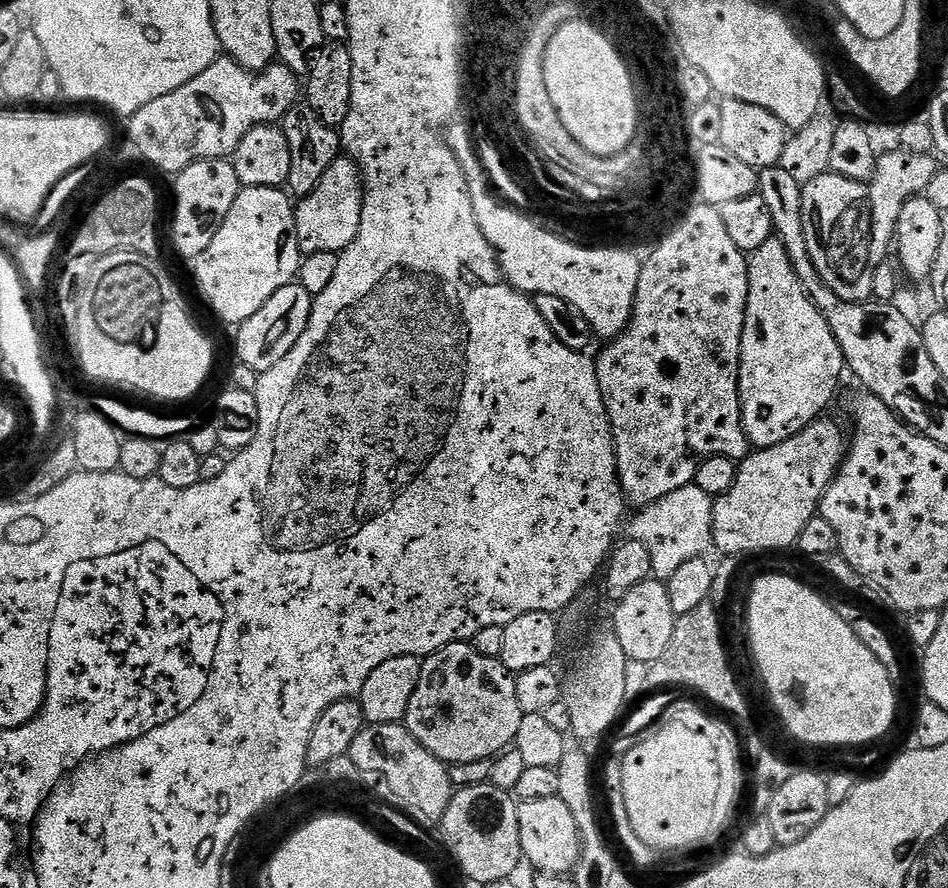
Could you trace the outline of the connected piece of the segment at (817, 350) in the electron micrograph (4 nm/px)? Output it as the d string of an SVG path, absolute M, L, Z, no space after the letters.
M775 238L758 246L748 256L748 301L740 351L740 409L749 445L753 449L778 446L778 442L794 438L794 434L821 419L836 396L840 375L845 372L842 350L826 318L806 298L806 290L802 290L802 282L794 274L786 246Z

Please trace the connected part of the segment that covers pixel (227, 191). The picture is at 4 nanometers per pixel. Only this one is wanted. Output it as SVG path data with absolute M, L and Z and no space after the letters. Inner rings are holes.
M227 159L199 160L186 170L175 173L176 180L176 217L172 220L172 244L182 259L194 262L214 242L214 234L218 234L218 226L226 222L226 214L230 214L230 206L234 206L234 198L240 193L238 174L234 174L234 166Z

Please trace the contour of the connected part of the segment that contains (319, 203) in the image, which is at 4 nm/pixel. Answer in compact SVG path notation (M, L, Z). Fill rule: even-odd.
M341 154L326 170L322 182L309 196L296 204L298 242L304 256L323 252L342 253L358 238L364 205L364 185L359 164L347 154Z

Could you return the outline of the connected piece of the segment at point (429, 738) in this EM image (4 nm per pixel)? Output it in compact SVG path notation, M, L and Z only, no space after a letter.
M461 642L448 644L423 661L418 690L414 690L414 698L410 698L410 710L406 710L402 723L422 746L426 746L426 750L430 750L430 754L451 766L499 756L515 741L524 715L518 706L515 675L505 670L499 660L486 658L478 654L471 643Z

